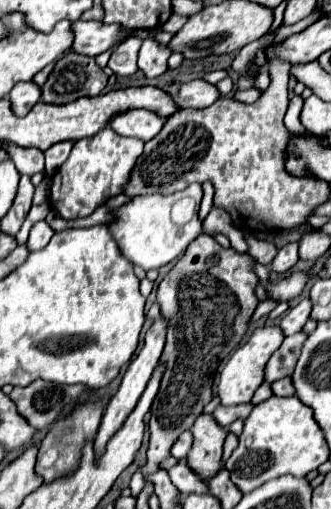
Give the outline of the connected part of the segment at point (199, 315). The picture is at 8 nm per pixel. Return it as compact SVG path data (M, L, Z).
M200 235L196 241L188 245L178 263L170 269L170 273L160 281L156 291L156 301L160 303L162 317L170 319L166 347L162 353L162 361L166 363L166 373L160 383L160 391L150 409L150 449L148 449L148 473L158 471L158 463L170 455L172 441L182 431L188 431L192 423L202 413L204 405L212 399L212 379L220 365L220 361L230 355L248 329L248 321L258 305L254 289L258 285L258 277L252 271L254 259L250 255L240 255L234 249L224 249L210 235Z

